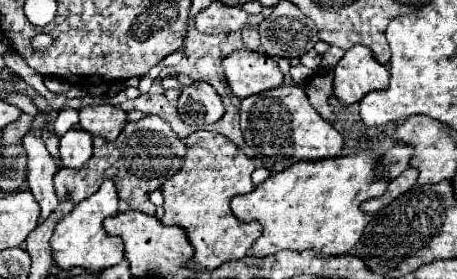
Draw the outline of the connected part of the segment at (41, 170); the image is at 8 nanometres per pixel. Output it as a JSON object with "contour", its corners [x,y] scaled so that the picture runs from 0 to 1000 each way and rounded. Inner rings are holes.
{"contour":[[[85,398],[72,427],[68,470],[50,491],[50,527],[59,548],[59,656],[72,685],[81,728],[90,735],[90,785],[103,785],[129,735],[120,677],[116,677],[116,627],[125,599],[112,577],[107,541],[94,513],[94,462],[107,448],[107,405]]]}

